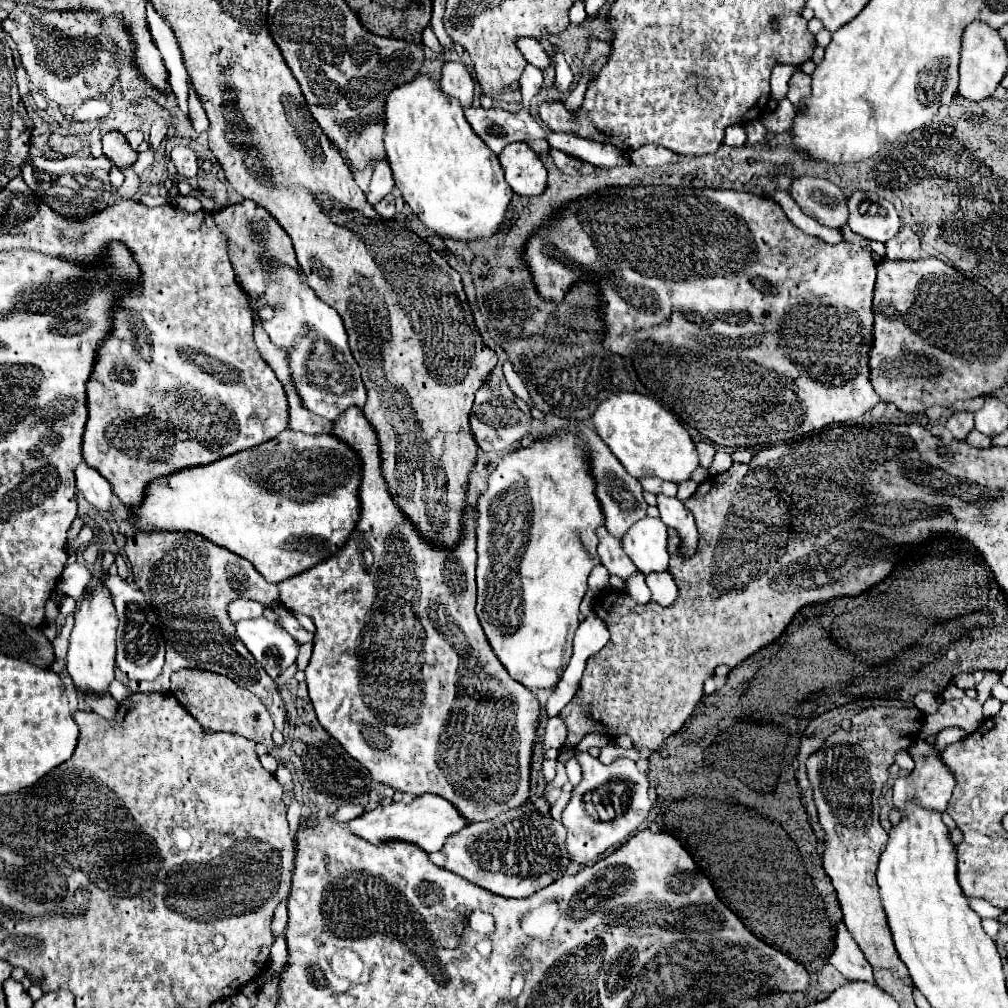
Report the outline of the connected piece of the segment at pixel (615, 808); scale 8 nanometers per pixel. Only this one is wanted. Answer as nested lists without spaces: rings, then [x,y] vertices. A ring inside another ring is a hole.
[[[577,752],[575,754],[577,762],[581,762],[583,768],[583,780],[575,786],[573,798],[567,804],[567,808],[563,810],[563,818],[561,822],[567,828],[567,850],[569,850],[569,858],[573,862],[579,864],[593,864],[599,860],[599,856],[613,848],[613,846],[621,846],[625,844],[635,832],[637,828],[645,822],[645,818],[649,816],[655,796],[651,794],[651,786],[649,786],[649,778],[645,772],[641,772],[637,768],[637,764],[629,758],[617,758],[611,764],[601,764],[597,758],[593,758],[589,752]]]

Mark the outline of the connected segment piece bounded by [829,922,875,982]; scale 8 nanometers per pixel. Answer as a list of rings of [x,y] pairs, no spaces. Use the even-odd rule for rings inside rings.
[[[839,922],[837,926],[837,946],[829,964],[833,964],[849,982],[875,982],[871,964],[865,960],[859,946],[853,942],[851,934],[847,932],[845,924]]]

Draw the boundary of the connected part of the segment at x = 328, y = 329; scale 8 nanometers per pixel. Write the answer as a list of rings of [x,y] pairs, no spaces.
[[[275,264],[271,272],[275,282],[271,282],[267,292],[259,296],[257,308],[263,304],[271,304],[275,308],[275,316],[267,320],[269,330],[265,332],[277,346],[283,346],[291,352],[293,382],[305,408],[331,422],[335,422],[349,406],[363,410],[367,392],[359,374],[359,366],[347,344],[343,320],[331,306],[317,298],[297,270]]]

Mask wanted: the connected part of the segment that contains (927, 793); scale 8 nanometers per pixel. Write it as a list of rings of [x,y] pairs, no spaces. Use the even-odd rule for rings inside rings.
[[[917,738],[913,742],[913,746],[909,746],[909,754],[911,754],[911,758],[915,762],[915,770],[913,770],[913,774],[909,778],[897,778],[895,780],[895,786],[893,786],[895,808],[903,810],[903,806],[907,802],[915,802],[915,804],[921,804],[925,808],[933,808],[933,810],[943,812],[947,808],[951,792],[953,792],[953,788],[957,784],[955,774],[949,770],[949,766],[945,766],[945,762],[941,758],[941,752],[935,748],[935,742]]]

